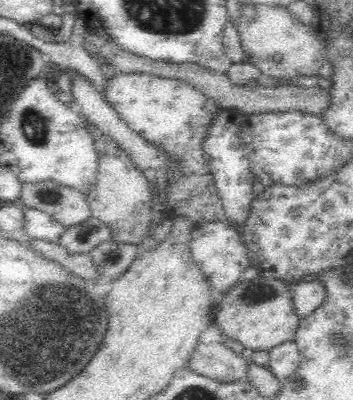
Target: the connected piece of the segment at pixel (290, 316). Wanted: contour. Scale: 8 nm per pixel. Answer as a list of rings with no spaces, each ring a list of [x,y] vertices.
[[[256,276],[250,281],[237,283],[223,300],[223,332],[252,350],[268,350],[278,344],[293,341],[303,319],[294,309],[292,287],[281,279]]]

